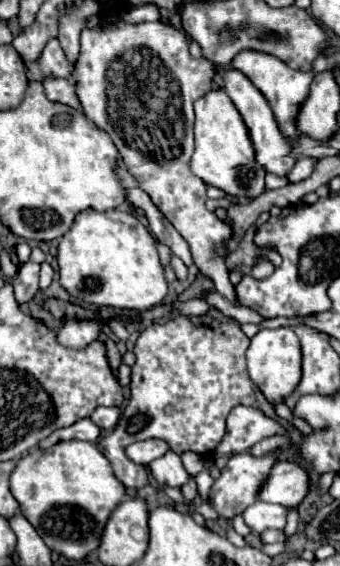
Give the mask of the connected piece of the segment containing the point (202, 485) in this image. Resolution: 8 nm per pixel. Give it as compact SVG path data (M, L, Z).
M204 469L201 471L201 473L194 477L197 485L197 492L205 502L209 502L210 500L210 489L214 483L214 479L208 472L209 471L207 469Z

